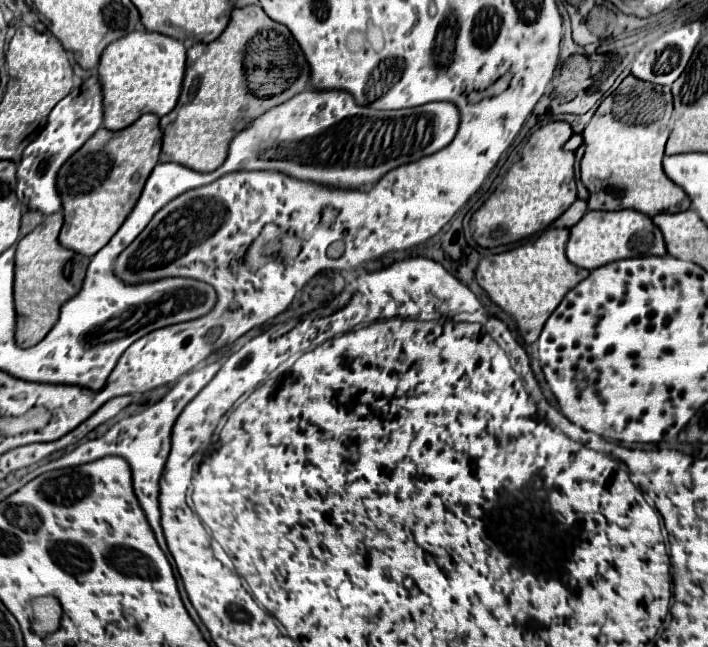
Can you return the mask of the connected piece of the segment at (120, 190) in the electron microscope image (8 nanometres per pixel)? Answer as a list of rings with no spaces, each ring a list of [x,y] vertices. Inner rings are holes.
[[[145,114],[129,128],[111,132],[99,128],[81,150],[77,150],[57,176],[57,188],[63,200],[65,224],[59,242],[83,256],[93,256],[121,228],[133,206],[137,204],[145,180],[159,162],[163,132],[155,114]]]

